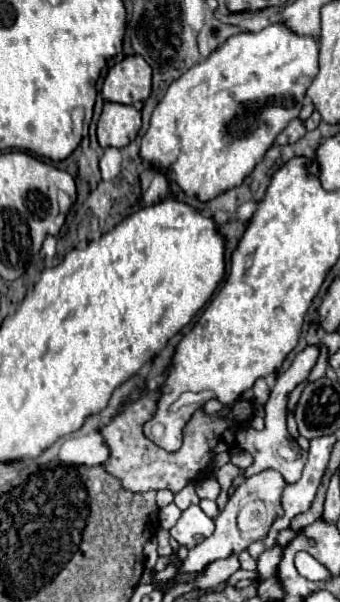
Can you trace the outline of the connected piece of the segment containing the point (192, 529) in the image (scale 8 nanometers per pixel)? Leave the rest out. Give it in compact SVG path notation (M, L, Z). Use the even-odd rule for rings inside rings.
M190 505L182 511L178 523L170 529L170 535L188 549L194 549L200 541L214 533L214 521L202 511L200 505Z

